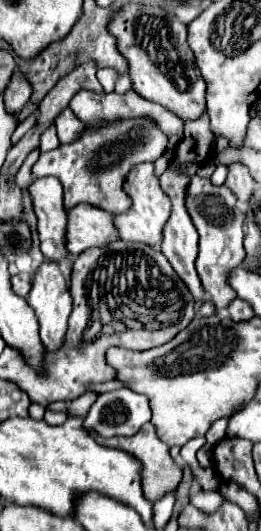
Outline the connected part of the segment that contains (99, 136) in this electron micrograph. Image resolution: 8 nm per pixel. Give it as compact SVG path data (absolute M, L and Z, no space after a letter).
M148 116L104 122L92 128L84 128L80 136L70 144L60 144L56 150L42 152L38 162L32 166L32 176L56 176L64 188L66 208L88 202L114 214L120 214L132 208L132 200L124 192L126 174L142 162L158 160L166 146L168 136Z

